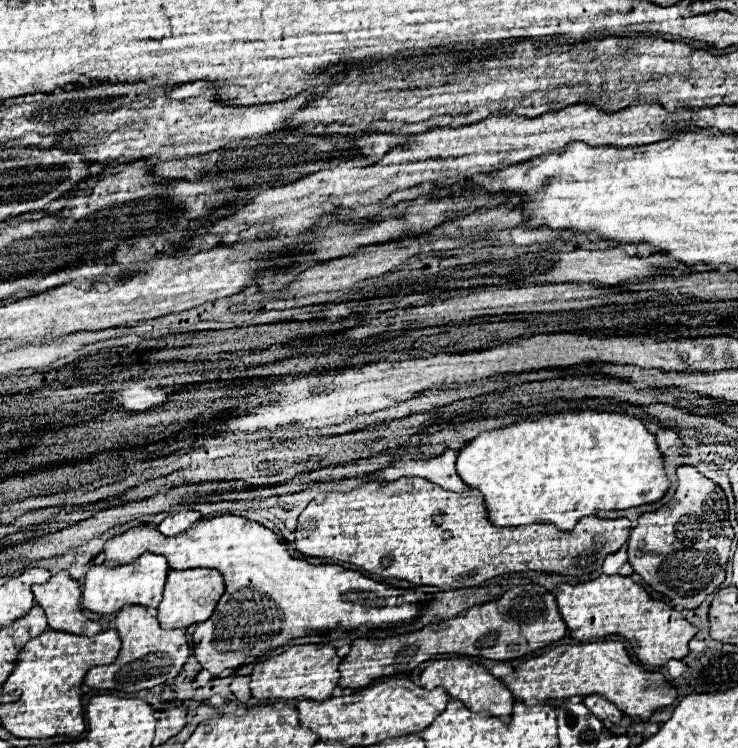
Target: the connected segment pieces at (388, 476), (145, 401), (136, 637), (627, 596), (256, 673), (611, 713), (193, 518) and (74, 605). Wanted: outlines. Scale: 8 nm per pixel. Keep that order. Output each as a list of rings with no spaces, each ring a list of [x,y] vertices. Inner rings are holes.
[[[447,448],[443,454],[433,458],[405,458],[397,464],[383,468],[383,472],[375,476],[375,480],[391,482],[403,476],[421,476],[439,484],[445,490],[467,492],[469,486],[455,472],[455,458],[457,458],[457,450],[451,448]]]
[[[131,384],[111,394],[111,400],[121,402],[125,410],[133,410],[133,412],[143,412],[161,406],[163,402],[167,402],[167,398],[169,394],[165,392],[163,386],[141,386],[141,384]]]
[[[123,606],[115,618],[117,632],[121,636],[121,650],[115,662],[107,666],[93,666],[85,684],[95,690],[119,692],[121,696],[131,696],[139,690],[149,690],[157,684],[171,682],[189,656],[189,644],[185,638],[185,630],[161,630],[159,622],[153,614],[149,614],[143,606]]]
[[[601,574],[589,582],[561,584],[557,604],[575,640],[591,642],[609,634],[619,634],[631,642],[635,654],[647,666],[665,666],[671,658],[685,658],[689,654],[689,640],[697,634],[697,628],[685,620],[679,610],[663,600],[651,598],[631,576]]]
[[[331,644],[291,646],[283,654],[255,664],[251,672],[251,694],[259,700],[327,700],[341,678],[339,662],[341,658]]]
[[[585,696],[583,702],[603,722],[617,724],[623,718],[623,712],[619,712],[619,708],[615,708],[605,696]]]
[[[179,510],[179,512],[175,512],[175,514],[169,514],[169,516],[157,526],[157,530],[159,530],[161,534],[165,534],[165,536],[177,536],[177,534],[189,530],[195,522],[199,522],[199,518],[201,518],[201,514],[195,512],[195,510]]]
[[[59,570],[45,584],[35,584],[35,602],[45,610],[49,628],[71,634],[99,634],[103,628],[99,622],[89,620],[81,606],[81,584],[69,576],[67,570]]]

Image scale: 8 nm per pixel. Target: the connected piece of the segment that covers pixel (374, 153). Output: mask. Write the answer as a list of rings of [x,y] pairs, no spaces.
[[[375,132],[375,134],[369,134],[369,136],[363,136],[357,140],[357,148],[361,150],[363,156],[369,156],[371,162],[379,160],[387,150],[391,150],[393,146],[397,144],[405,144],[407,142],[407,136],[395,136],[395,134],[381,134],[381,132]]]

